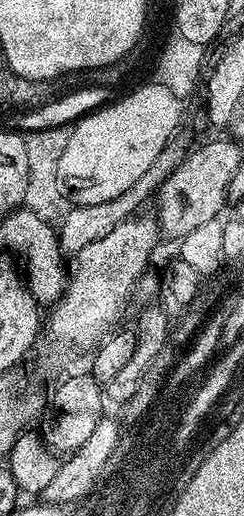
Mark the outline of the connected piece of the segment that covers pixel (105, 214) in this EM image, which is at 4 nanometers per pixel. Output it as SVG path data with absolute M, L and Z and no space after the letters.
M170 141L169 145L163 148L163 152L159 152L155 164L151 164L151 168L147 168L147 172L143 172L143 176L139 176L139 180L135 180L135 184L131 184L131 188L127 188L123 196L115 196L115 200L103 200L103 204L73 206L56 227L57 244L61 247L62 255L72 256L79 253L83 248L87 248L87 244L92 244L95 240L103 240L103 236L107 236L107 232L111 232L115 224L121 224L134 217L140 211L137 209L152 194L154 197L160 191L165 179L169 178L173 169L185 159L187 146L177 141Z

